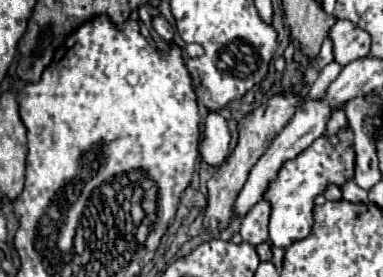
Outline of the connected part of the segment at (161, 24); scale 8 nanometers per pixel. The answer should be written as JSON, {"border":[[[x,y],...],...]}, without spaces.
{"border":[[[155,17],[155,19],[153,19],[153,27],[155,27],[155,31],[159,33],[159,37],[161,37],[165,43],[169,43],[169,41],[173,39],[173,27],[171,27],[163,17]]]}

